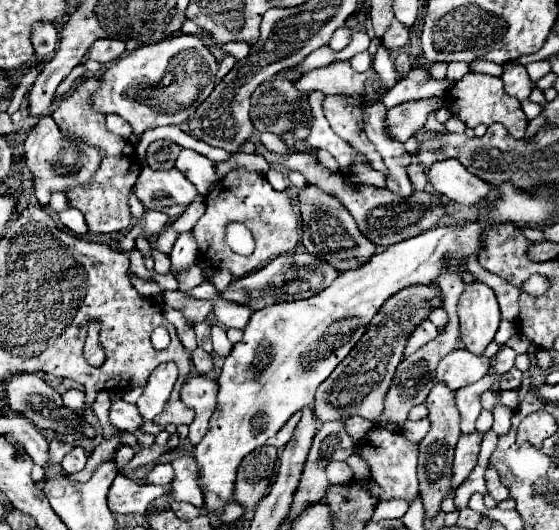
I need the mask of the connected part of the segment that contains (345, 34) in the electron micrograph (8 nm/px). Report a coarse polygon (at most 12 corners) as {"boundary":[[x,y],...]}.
{"boundary":[[340,28],[332,34],[328,46],[334,52],[350,44],[352,28]]}

